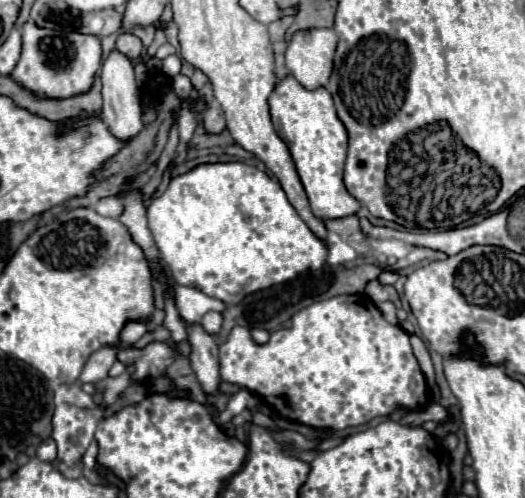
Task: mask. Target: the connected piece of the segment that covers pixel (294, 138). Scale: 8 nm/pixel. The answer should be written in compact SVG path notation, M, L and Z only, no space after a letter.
M288 74L286 78L276 82L268 98L268 104L274 130L286 142L292 154L314 216L320 220L328 220L356 214L360 204L356 198L350 196L342 182L348 136L344 124L336 116L330 92L326 88L306 90L292 74Z

